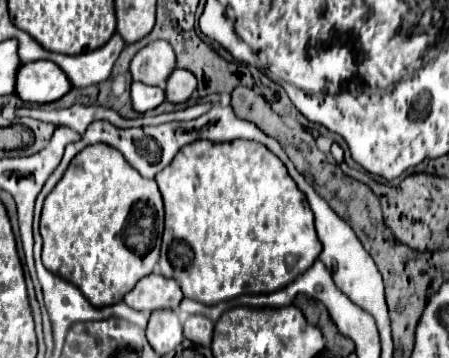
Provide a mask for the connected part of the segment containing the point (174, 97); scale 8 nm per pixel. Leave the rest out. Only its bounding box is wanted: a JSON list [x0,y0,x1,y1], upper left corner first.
[166,68,196,104]

